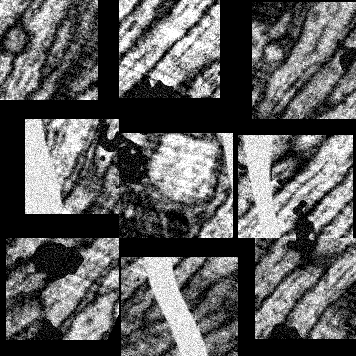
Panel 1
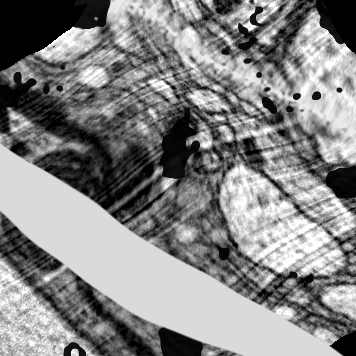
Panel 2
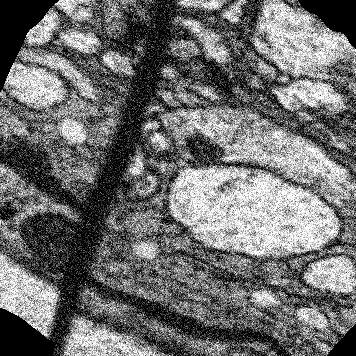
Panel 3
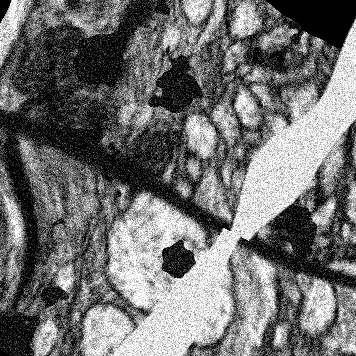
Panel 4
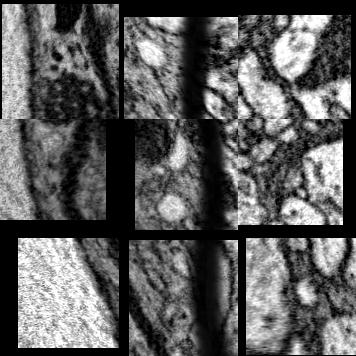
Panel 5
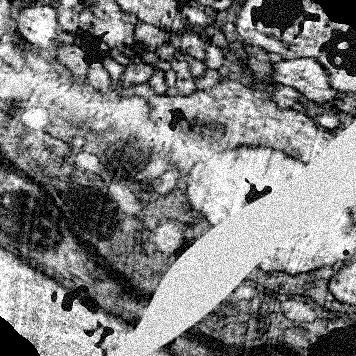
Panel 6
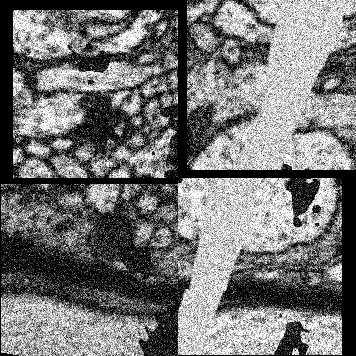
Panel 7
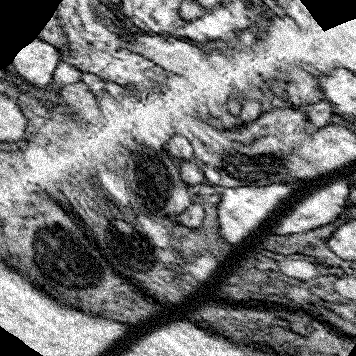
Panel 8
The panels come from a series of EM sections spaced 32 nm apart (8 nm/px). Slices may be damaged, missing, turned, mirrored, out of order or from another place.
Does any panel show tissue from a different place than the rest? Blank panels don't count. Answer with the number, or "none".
1

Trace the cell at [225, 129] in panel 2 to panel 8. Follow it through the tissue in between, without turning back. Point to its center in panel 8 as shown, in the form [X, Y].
[192, 173]

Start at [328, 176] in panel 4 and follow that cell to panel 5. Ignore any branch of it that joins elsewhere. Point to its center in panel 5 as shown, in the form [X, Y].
[259, 89]

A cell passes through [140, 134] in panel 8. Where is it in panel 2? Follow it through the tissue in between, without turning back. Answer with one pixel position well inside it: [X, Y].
[203, 99]

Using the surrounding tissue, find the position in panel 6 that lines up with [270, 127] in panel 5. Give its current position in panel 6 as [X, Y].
[196, 33]

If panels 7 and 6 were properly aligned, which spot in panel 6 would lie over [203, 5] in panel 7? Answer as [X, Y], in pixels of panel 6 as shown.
[281, 45]

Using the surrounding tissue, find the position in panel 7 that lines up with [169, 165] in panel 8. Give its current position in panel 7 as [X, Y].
[126, 214]

